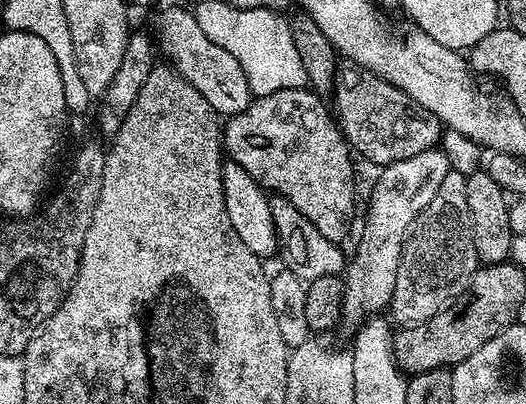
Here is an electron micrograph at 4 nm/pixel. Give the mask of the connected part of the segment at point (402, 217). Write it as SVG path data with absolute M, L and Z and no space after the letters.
M441 149L415 153L407 161L395 161L384 168L373 187L373 196L369 199L369 212L365 215L365 228L361 231L361 244L357 247L357 256L352 256L347 267L345 280L344 322L360 325L367 316L373 317L388 308L395 277L399 269L401 254L405 248L405 238L413 229L413 222L427 205L431 197L439 193L443 177L451 170L451 163Z

